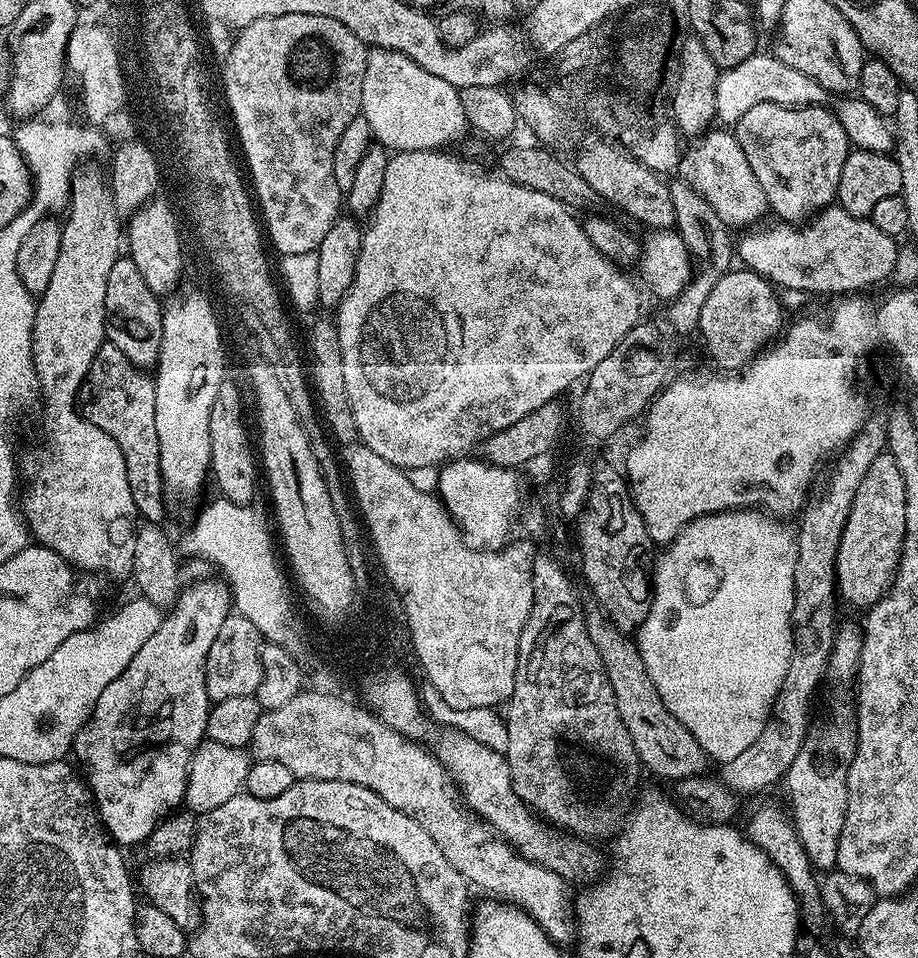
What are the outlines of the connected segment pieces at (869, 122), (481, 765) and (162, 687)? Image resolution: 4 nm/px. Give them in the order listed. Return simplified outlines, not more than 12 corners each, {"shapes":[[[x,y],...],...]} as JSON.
{"shapes":[[[774,54],[725,68],[715,119],[734,126],[762,102],[830,105],[849,145],[888,152],[890,124],[859,98],[836,98]],[[444,730],[434,754],[463,803],[569,883],[605,871],[522,802],[505,753]],[[181,591],[102,690],[74,756],[100,821],[143,845],[208,735],[233,607]]]}

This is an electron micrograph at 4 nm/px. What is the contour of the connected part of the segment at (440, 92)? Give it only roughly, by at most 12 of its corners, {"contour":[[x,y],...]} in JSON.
{"contour":[[386,48],[360,106],[392,152],[438,150],[468,128],[459,89]]}

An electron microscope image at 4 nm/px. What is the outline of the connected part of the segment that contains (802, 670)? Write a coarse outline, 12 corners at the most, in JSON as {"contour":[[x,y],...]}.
{"contour":[[868,421],[796,528],[792,648],[768,725],[720,772],[675,785],[709,824],[783,781],[810,730],[836,629],[836,560],[887,447]]}

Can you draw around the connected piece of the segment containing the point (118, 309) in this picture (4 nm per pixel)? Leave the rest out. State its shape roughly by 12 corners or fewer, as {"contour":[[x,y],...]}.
{"contour":[[121,254],[106,278],[104,335],[141,370],[162,346],[161,297]]}

